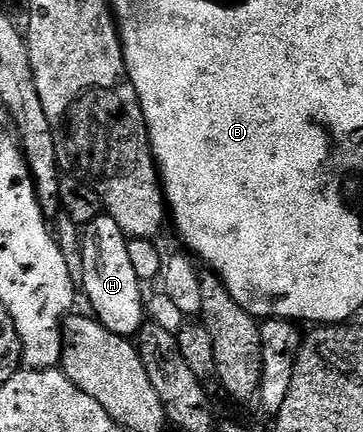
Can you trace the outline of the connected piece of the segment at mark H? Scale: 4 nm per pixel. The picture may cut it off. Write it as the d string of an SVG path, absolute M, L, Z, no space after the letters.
M105 215L98 217L91 223L85 226L82 237L82 277L80 273L80 285L86 288L86 297L90 300L90 305L93 316L103 325L108 331L112 331L116 335L127 339L133 338L138 330L144 324L144 297L140 288L140 282L134 264L130 258L130 246L127 238L120 231L120 227L116 227L116 219Z

